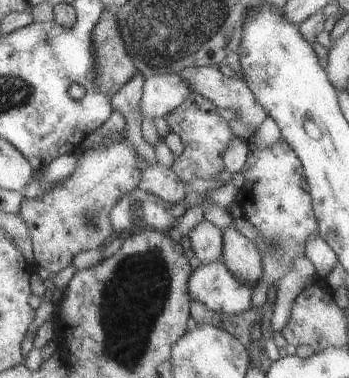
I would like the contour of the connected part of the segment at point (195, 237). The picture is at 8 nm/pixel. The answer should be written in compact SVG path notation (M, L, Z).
M202 220L188 235L194 254L204 263L223 257L225 230L215 223Z

